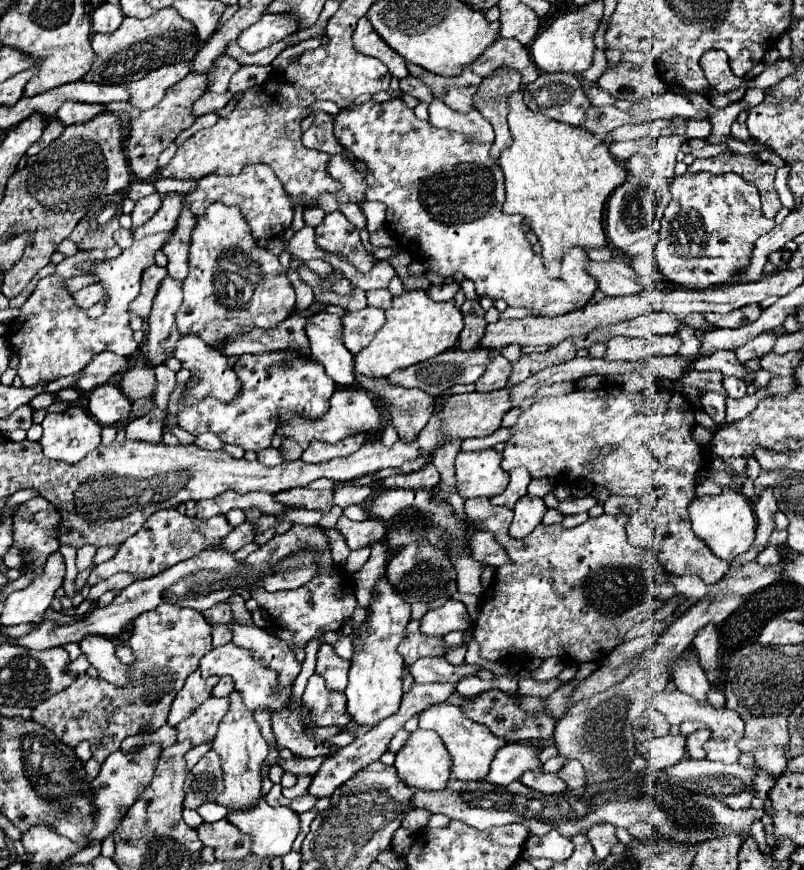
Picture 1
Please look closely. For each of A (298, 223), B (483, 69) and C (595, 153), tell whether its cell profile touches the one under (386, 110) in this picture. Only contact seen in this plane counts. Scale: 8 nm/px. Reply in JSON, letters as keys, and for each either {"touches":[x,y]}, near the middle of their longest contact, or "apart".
{"A":"apart","B":"apart","C":{"touches":[560,261]}}

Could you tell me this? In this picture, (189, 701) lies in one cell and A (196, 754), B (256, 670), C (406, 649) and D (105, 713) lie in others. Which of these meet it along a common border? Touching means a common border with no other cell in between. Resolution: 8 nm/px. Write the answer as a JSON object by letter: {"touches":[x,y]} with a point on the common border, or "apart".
{"A":"apart","B":{"touches":[207,676]},"C":"apart","D":{"touches":[177,693]}}

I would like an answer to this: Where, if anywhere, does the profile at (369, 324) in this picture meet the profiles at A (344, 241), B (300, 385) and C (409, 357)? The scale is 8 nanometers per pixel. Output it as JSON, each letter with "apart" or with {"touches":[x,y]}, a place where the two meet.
{"A":"apart","B":"apart","C":{"touches":[374,334]}}

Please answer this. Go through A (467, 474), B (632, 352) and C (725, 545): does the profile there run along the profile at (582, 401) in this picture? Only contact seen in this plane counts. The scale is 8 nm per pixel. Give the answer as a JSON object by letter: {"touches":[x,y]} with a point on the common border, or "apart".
{"A":{"touches":[500,464]},"B":"apart","C":{"touches":[699,536]}}

